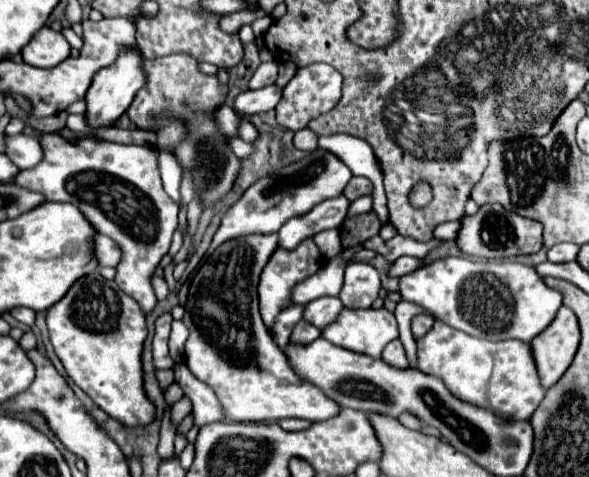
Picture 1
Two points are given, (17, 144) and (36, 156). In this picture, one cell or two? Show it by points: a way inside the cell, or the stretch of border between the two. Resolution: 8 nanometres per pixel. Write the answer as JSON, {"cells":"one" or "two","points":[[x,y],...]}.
{"cells":"one","points":[[26,148]]}

